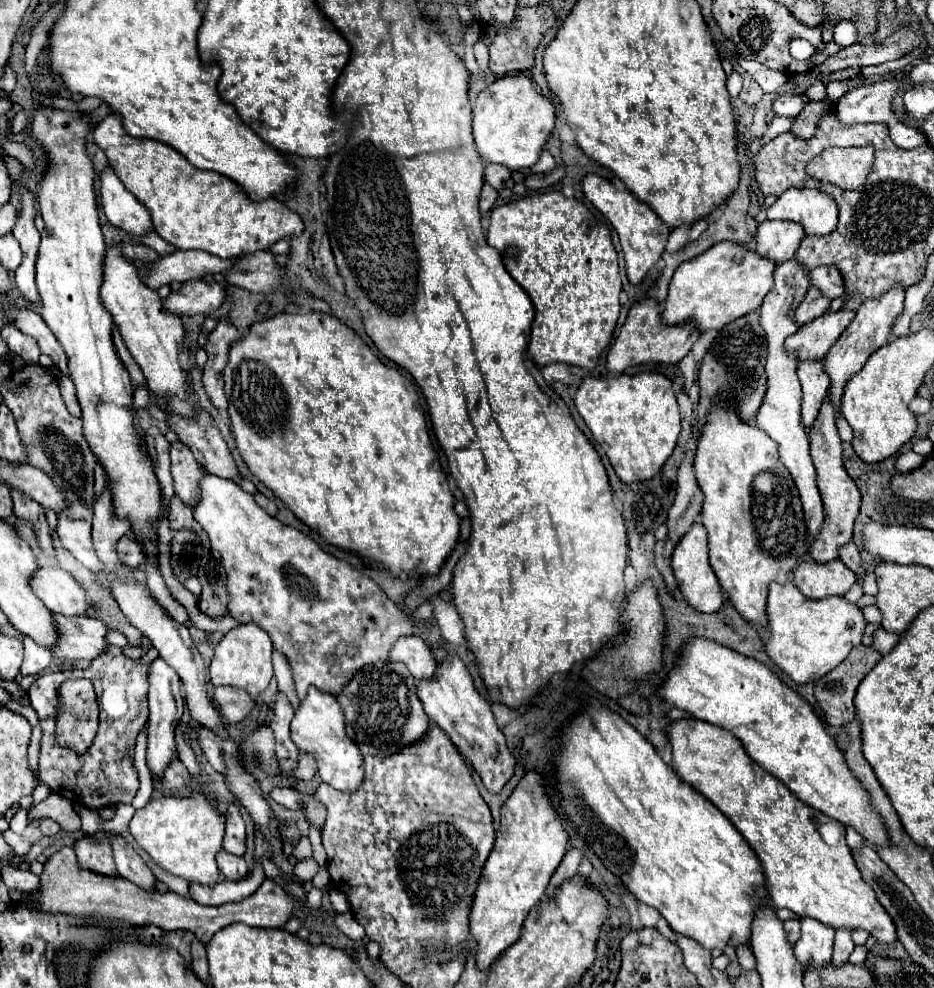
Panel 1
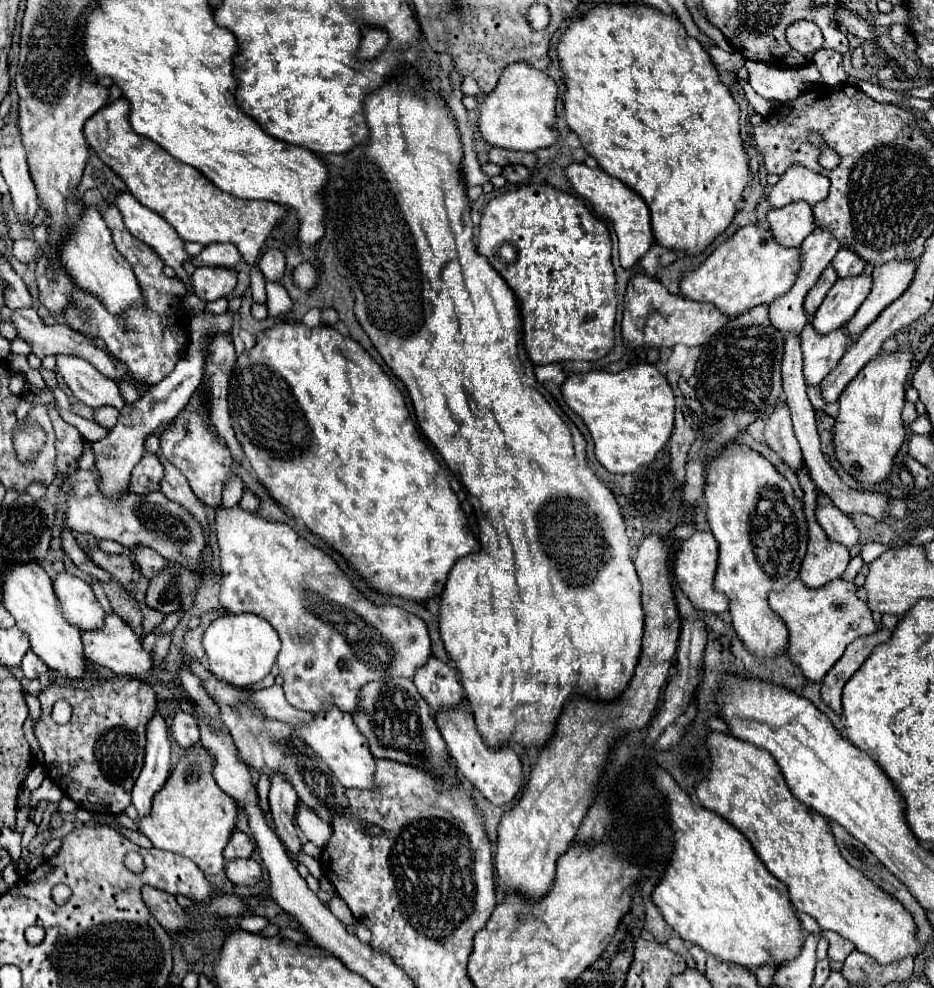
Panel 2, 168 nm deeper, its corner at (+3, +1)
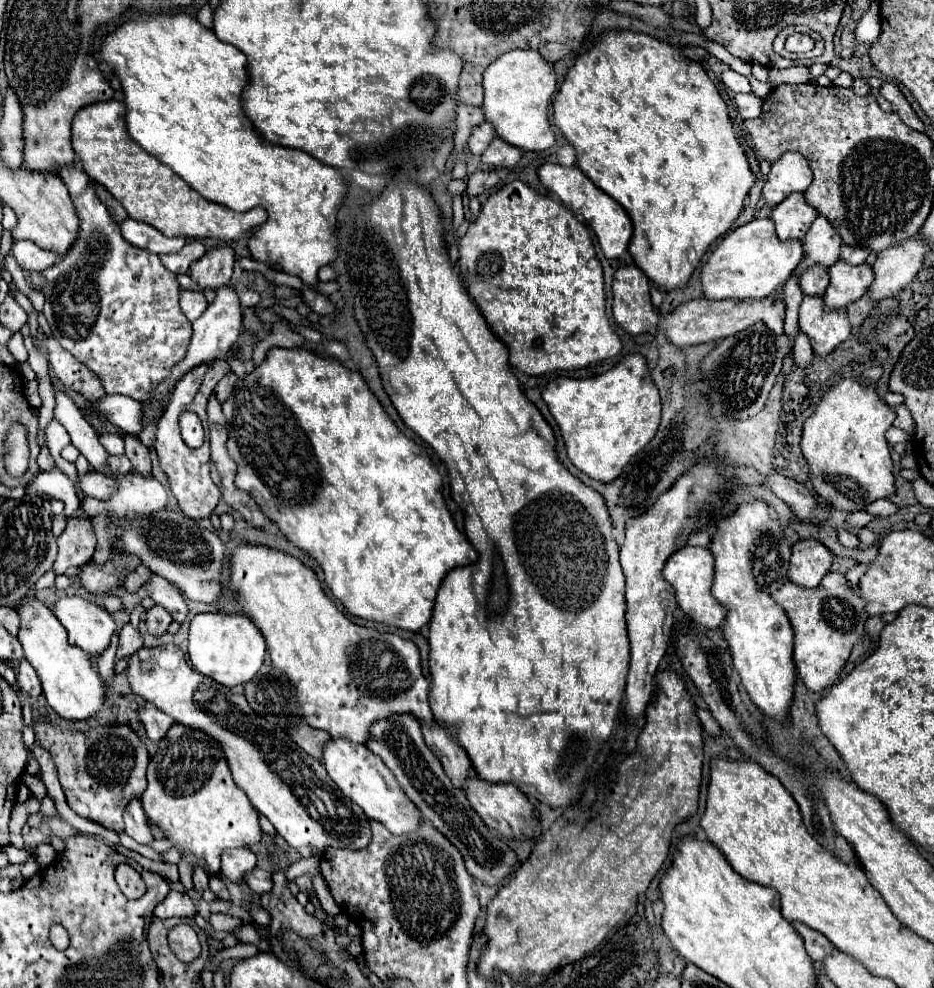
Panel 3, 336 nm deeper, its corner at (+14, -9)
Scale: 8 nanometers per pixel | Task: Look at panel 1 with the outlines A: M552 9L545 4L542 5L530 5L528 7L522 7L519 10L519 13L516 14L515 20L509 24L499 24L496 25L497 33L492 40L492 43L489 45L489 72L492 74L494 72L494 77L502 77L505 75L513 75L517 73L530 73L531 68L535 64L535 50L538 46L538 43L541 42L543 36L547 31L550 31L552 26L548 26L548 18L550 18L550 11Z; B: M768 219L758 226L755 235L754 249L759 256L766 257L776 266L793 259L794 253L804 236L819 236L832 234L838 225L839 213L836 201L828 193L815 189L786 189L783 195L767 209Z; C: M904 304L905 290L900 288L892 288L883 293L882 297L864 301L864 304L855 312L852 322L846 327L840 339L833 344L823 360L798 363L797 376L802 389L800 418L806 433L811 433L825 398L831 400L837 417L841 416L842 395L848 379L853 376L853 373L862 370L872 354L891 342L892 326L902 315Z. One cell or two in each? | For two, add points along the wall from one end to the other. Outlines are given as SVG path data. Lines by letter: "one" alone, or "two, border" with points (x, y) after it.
A: one
B: two, border (767, 219), (795, 221), (805, 235)
C: two, border (823, 360), (823, 371), (828, 378), (827, 397)

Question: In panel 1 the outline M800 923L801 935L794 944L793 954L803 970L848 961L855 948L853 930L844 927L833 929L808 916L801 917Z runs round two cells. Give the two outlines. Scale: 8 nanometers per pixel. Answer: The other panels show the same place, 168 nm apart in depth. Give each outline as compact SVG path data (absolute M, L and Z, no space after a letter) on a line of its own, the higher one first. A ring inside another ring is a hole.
M803 916L800 919L801 935L793 948L793 954L800 961L803 970L807 967L823 967L831 963L835 944L835 929Z
M844 927L835 929L835 944L833 946L833 958L831 963L840 965L848 961L848 957L852 955L852 951L854 951L855 948L852 931L853 930Z

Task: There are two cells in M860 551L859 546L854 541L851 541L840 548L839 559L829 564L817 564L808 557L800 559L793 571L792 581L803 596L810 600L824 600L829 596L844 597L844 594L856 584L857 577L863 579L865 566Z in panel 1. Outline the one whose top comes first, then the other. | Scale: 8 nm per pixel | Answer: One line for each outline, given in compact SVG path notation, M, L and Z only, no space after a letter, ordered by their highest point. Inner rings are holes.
M851 541L849 544L840 548L839 560L842 560L842 563L844 563L847 568L850 568L858 579L862 580L865 566L864 560L862 560L862 556L860 556L860 551L859 546L854 541Z
M808 557L800 559L792 577L795 586L810 600L824 600L829 596L844 597L856 584L856 579L854 572L842 560L817 564Z

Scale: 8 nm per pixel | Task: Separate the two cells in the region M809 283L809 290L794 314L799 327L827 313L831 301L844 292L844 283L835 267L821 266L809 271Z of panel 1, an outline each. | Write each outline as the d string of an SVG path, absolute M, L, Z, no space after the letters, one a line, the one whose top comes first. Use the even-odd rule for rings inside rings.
M821 266L809 271L809 283L810 287L819 289L831 301L842 296L844 292L844 283L835 267Z
M809 287L804 300L802 300L802 303L795 310L795 324L799 327L808 324L811 320L827 313L830 306L831 300L828 300L828 297L824 297L823 293L819 292L819 289Z

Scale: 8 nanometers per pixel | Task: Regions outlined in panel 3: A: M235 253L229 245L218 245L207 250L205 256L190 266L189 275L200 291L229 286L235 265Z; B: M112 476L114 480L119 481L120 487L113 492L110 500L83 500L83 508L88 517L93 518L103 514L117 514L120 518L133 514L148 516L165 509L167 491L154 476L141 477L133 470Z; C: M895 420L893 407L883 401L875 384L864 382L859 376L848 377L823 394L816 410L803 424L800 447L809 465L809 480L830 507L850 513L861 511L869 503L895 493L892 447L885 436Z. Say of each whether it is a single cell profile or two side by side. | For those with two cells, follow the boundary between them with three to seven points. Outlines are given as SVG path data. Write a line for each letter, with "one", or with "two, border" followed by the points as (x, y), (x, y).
A: one
B: one
C: one

